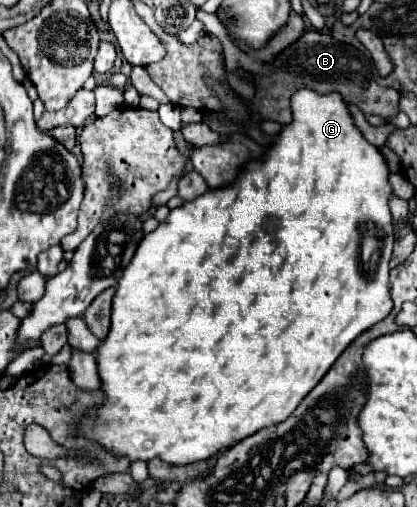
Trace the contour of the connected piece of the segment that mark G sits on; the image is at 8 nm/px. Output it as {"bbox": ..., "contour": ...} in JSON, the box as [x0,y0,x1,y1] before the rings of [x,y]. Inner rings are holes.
{"bbox":[81,89,393,465],"contour":[[[299,89],[291,95],[291,113],[293,121],[281,127],[279,135],[263,157],[249,161],[233,183],[221,189],[207,189],[197,199],[171,209],[167,219],[141,239],[135,257],[127,265],[113,297],[111,331],[95,351],[101,387],[107,399],[101,409],[93,409],[89,413],[81,427],[87,437],[97,439],[107,449],[113,449],[115,455],[127,455],[131,461],[149,461],[153,457],[161,457],[167,463],[187,465],[213,457],[219,449],[229,447],[259,429],[285,421],[285,417],[295,411],[301,399],[321,381],[321,377],[345,351],[345,347],[363,331],[379,323],[393,309],[389,295],[389,259],[393,251],[393,221],[389,213],[389,199],[393,197],[393,187],[389,183],[387,159],[355,127],[349,105],[341,101],[337,93],[319,95],[309,89]],[[367,221],[381,229],[385,237],[379,265],[373,277],[365,277],[365,273],[361,273],[361,257],[357,257],[357,253],[361,253],[361,223]]]}

